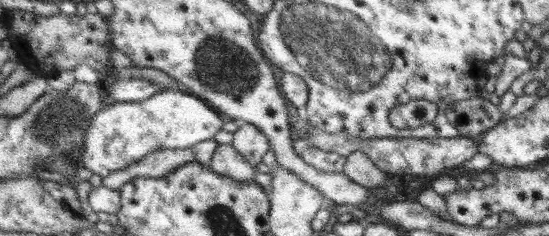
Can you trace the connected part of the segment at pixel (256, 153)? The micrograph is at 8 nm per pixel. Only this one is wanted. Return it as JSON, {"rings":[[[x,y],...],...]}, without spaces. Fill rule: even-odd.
{"rings":[[[241,123],[240,129],[234,134],[233,145],[254,167],[258,167],[264,161],[264,155],[272,148],[271,140],[261,130],[247,123]]]}

